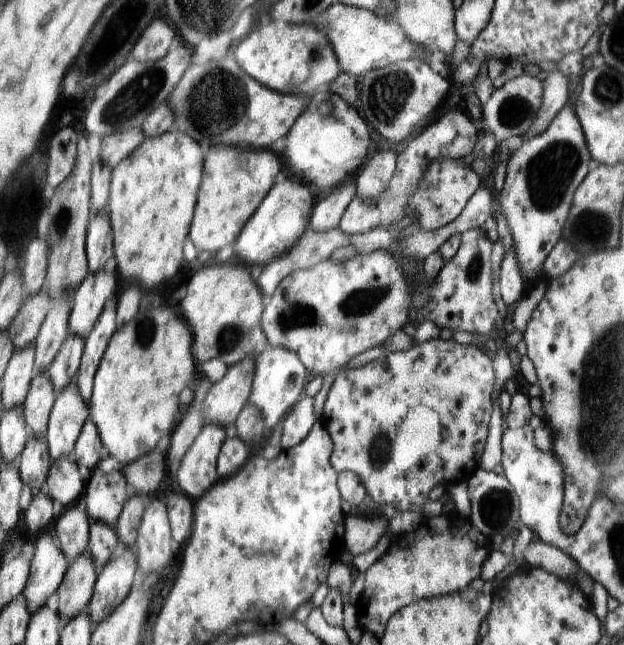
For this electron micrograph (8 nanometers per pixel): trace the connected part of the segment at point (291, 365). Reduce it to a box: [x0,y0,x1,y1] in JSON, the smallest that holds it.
[248,347,306,432]

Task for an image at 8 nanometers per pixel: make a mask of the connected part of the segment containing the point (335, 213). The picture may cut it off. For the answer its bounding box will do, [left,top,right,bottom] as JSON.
[311,182,355,232]

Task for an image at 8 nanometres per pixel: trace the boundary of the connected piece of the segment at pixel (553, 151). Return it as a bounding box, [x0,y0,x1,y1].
[499,102,591,276]

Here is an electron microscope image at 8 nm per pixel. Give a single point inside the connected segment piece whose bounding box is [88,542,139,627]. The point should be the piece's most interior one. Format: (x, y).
(114, 585)

